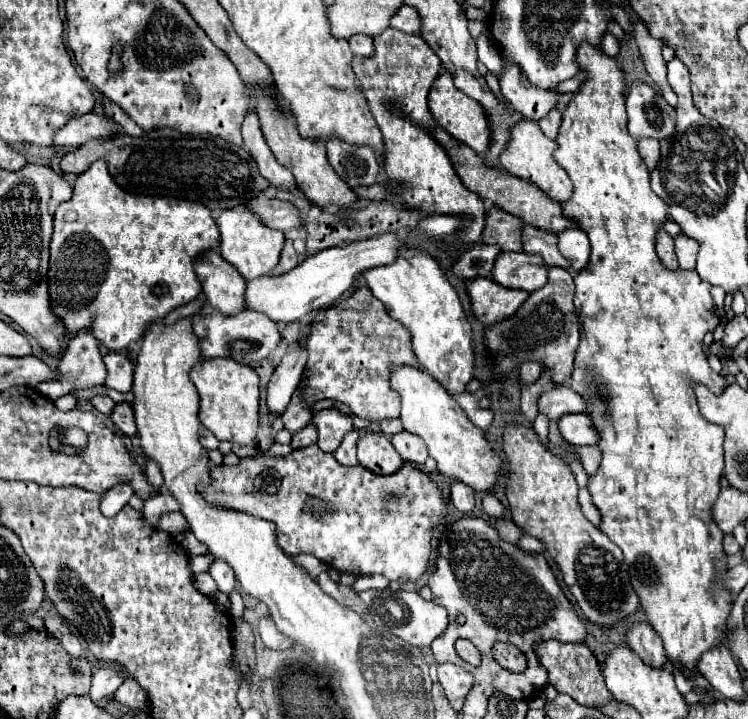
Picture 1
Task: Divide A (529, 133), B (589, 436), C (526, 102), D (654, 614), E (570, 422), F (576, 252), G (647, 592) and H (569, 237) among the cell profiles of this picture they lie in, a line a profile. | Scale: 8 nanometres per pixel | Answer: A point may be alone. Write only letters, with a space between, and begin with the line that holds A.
A
B E
C
D G
F H

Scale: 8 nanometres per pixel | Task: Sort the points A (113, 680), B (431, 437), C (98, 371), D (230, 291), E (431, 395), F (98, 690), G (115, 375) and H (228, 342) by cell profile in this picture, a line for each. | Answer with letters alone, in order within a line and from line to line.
A F
B E
C
D
G
H

